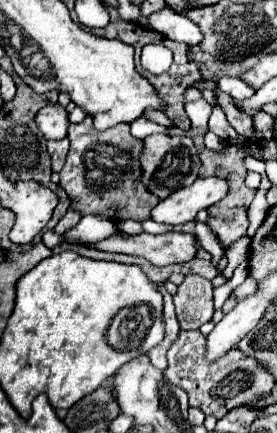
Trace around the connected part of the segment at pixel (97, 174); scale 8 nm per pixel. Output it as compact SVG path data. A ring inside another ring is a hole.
M87 116L83 122L69 126L69 140L71 148L63 170L59 172L59 186L67 192L73 210L81 216L99 214L111 222L121 218L145 222L151 218L151 210L157 206L159 198L141 182L143 140L131 136L129 124L97 130L93 126L93 116Z

